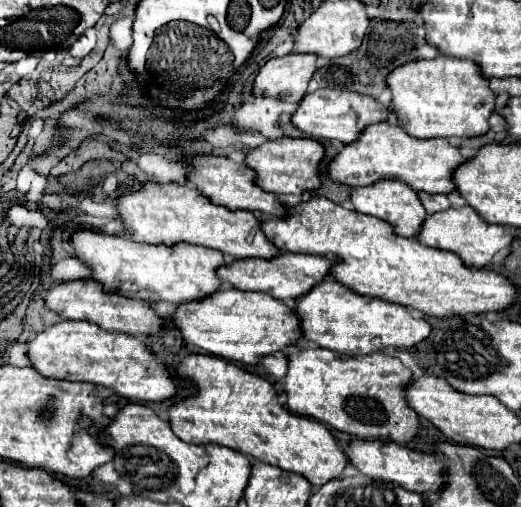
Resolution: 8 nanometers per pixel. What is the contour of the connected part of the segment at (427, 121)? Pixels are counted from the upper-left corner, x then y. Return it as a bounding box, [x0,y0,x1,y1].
[387,56,497,138]

